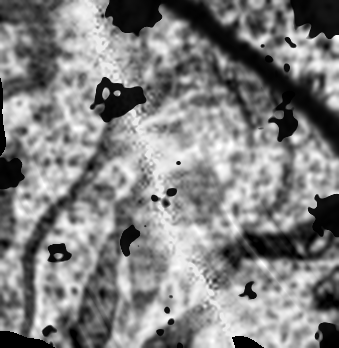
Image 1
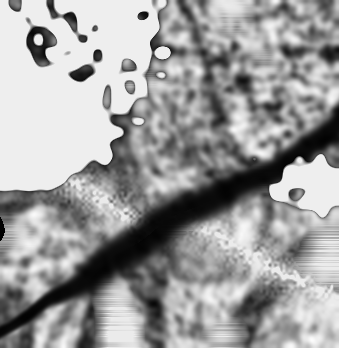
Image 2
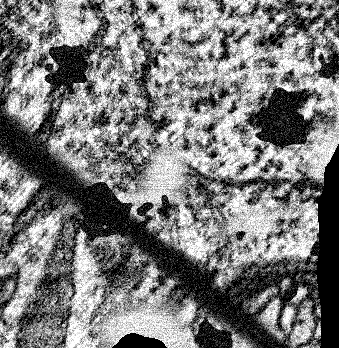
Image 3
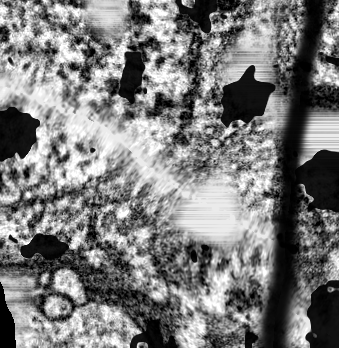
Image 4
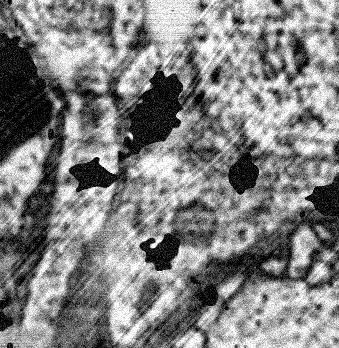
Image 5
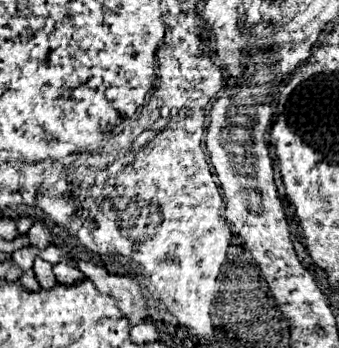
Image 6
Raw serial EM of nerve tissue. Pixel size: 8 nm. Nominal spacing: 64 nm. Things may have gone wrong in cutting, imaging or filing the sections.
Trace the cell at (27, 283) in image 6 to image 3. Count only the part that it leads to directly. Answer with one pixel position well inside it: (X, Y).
(270, 313)

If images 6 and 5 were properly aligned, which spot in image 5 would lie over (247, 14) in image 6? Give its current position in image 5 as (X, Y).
(104, 17)

